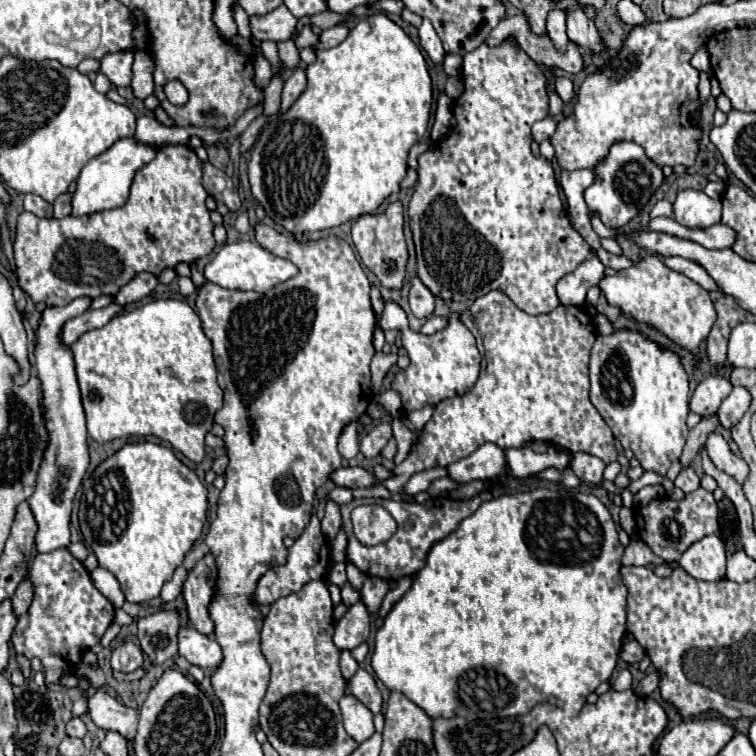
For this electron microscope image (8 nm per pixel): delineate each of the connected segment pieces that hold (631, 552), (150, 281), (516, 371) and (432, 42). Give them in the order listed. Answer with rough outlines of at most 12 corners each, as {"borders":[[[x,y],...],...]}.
{"borders":[[[642,540],[624,550],[624,566],[658,566],[658,558]],[[136,274],[114,302],[134,304],[158,286],[156,274]],[[492,290],[460,320],[476,386],[436,404],[384,480],[484,442],[616,460],[590,402],[584,308],[530,316]],[[428,20],[420,24],[418,36],[436,66],[446,52]]]}

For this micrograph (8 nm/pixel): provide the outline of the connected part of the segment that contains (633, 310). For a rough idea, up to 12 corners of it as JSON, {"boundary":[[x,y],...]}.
{"boundary":[[654,254],[602,278],[608,304],[690,354],[716,320],[710,294]]}

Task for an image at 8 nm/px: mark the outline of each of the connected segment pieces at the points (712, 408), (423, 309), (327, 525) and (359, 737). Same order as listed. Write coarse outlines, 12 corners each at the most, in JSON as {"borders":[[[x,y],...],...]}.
{"borders":[[[710,376],[690,398],[696,414],[718,412],[732,392],[724,376]],[[418,278],[410,282],[410,308],[430,318],[434,294]],[[336,502],[326,504],[322,534],[332,542],[342,518]],[[344,696],[344,728],[356,742],[374,734],[374,714],[356,696]]]}

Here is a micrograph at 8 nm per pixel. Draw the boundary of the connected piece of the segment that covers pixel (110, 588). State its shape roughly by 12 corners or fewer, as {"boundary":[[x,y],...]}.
{"boundary":[[96,568],[94,586],[122,608],[125,598],[118,580],[108,570]]}

